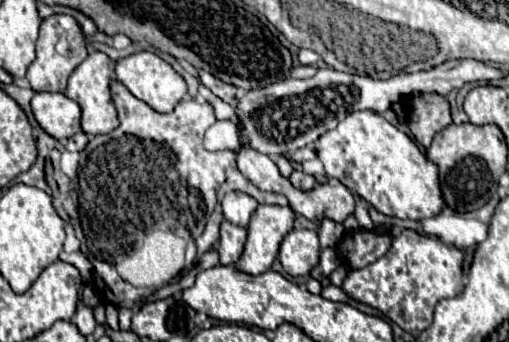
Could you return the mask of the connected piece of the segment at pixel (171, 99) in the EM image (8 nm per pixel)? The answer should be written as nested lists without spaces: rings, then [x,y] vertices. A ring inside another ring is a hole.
[[[149,51],[133,53],[125,59],[119,59],[115,73],[117,73],[117,81],[121,81],[137,99],[145,101],[159,113],[169,113],[187,93],[187,85],[183,77],[177,75],[169,63],[165,63],[155,53],[149,53]]]

